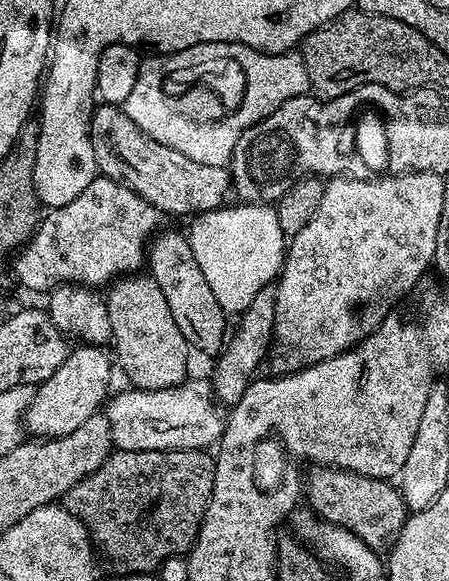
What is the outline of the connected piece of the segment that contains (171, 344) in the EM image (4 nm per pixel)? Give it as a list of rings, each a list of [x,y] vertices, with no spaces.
[[[145,273],[120,276],[106,294],[115,361],[136,390],[176,387],[188,378],[191,346],[170,312],[169,301],[154,278]]]

